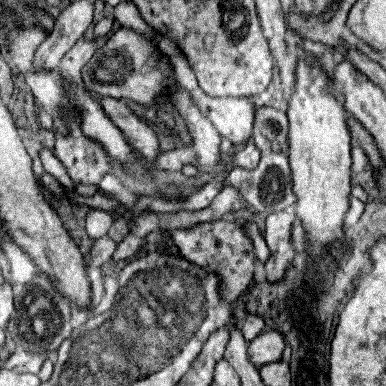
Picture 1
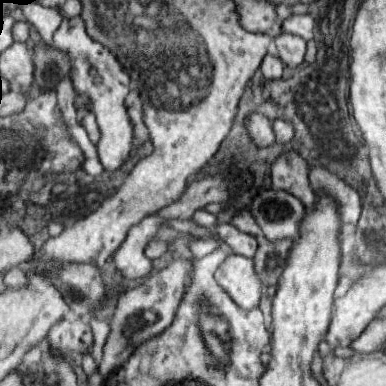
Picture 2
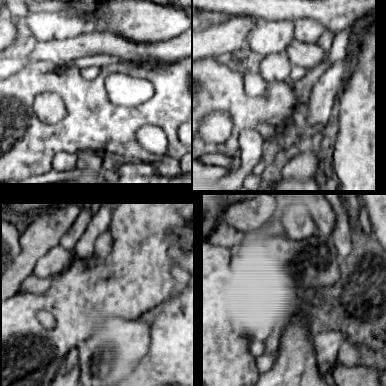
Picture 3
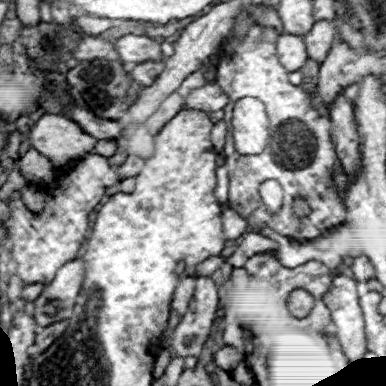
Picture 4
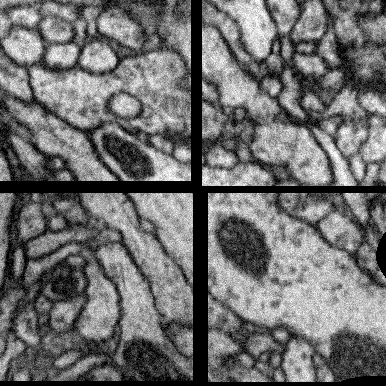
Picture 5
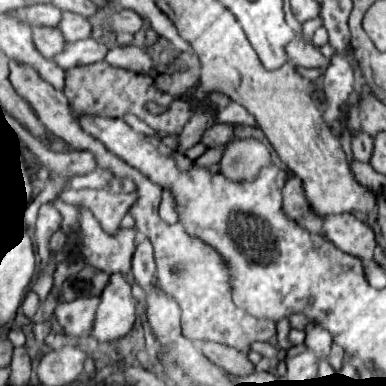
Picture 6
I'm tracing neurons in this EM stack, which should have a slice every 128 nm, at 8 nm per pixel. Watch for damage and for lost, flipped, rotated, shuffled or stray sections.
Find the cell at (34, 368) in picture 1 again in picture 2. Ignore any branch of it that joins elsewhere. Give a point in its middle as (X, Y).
(97, 75)

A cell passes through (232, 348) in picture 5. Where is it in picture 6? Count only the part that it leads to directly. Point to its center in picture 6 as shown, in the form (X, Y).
(265, 350)

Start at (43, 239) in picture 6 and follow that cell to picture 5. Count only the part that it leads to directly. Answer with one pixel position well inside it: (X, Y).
(30, 223)

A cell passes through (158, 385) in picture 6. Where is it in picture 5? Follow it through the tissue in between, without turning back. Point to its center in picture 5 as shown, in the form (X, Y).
(105, 375)

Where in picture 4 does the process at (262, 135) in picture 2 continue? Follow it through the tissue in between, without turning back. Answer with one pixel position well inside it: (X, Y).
(210, 97)

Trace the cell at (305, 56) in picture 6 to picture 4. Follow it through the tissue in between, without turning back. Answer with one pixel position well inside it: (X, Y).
(342, 298)

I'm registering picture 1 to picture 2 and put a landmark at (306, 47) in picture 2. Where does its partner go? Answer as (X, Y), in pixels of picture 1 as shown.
(287, 351)

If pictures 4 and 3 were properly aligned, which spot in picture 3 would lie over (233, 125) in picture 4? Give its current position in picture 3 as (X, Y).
(221, 141)

